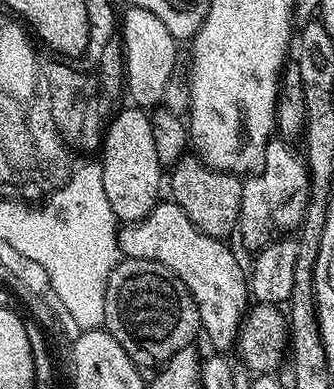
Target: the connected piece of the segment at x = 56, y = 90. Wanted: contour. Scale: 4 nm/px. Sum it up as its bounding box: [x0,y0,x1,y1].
[42,41,126,151]

